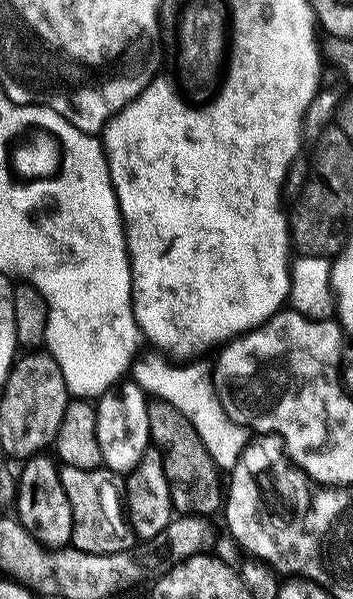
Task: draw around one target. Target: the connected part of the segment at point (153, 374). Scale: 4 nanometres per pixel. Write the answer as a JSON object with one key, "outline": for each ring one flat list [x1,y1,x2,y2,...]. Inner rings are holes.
{"outline":[[156,350,148,351,142,351,134,359,131,369,132,383,139,385,150,397,165,400,171,406,175,406,175,410,179,410,179,414,183,414,183,418,187,418,187,422,195,426,195,434,203,438,203,446,207,446,207,454,211,454,218,469,236,468,247,445,247,432,225,412,218,385,210,369,208,372,201,362,182,364,166,358]]}

